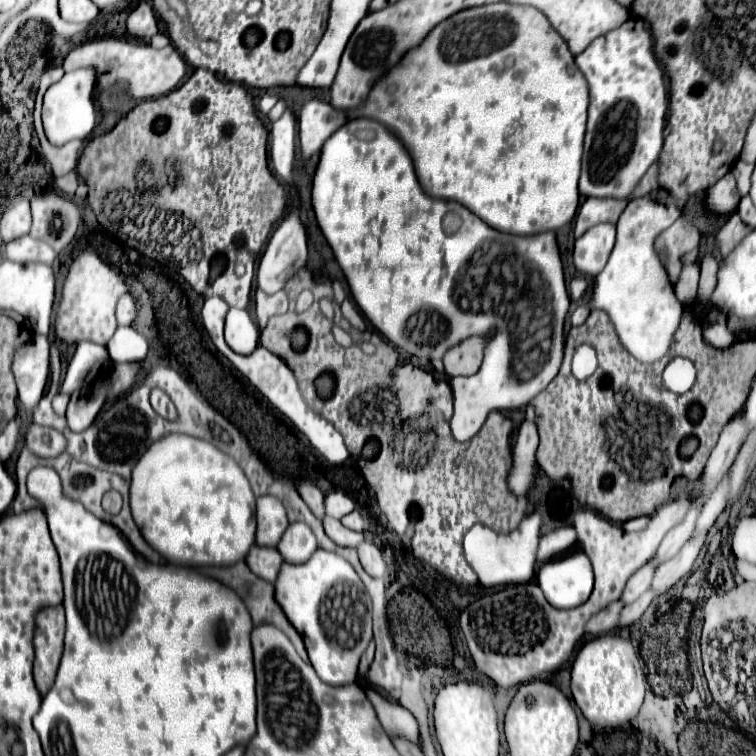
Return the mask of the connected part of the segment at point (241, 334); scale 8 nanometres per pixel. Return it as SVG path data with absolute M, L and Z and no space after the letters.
M231 308L225 320L225 342L233 352L249 356L259 344L259 328L247 310Z

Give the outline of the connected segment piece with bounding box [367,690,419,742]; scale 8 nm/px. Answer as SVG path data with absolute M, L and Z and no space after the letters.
M367 690L367 696L373 702L377 716L379 716L379 720L381 720L381 724L389 736L397 734L397 736L405 736L411 742L419 742L417 722L411 716L411 712L407 712L399 704L391 704L387 698L383 698L375 690Z

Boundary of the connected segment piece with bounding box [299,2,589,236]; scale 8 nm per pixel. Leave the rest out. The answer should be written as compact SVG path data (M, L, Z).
M497 2L497 4L485 4L481 8L465 8L465 12L457 12L453 16L449 16L449 20L443 20L441 24L437 24L437 28L433 28L433 32L429 32L429 36L425 36L425 40L417 48L409 50L395 64L395 68L391 68L371 88L371 92L369 92L367 100L361 104L361 108L353 108L353 110L345 112L345 110L335 110L331 104L321 102L321 100L309 100L309 102L305 102L303 108L301 108L301 112L299 112L299 148L301 148L301 160L307 162L315 152L321 150L323 142L339 126L347 124L349 120L353 120L353 118L377 120L377 122L385 124L393 132L393 136L397 136L405 144L407 152L413 158L413 166L415 166L419 184L425 190L425 194L429 194L433 198L455 200L455 202L463 204L475 216L479 216L481 220L485 220L485 224L489 224L491 228L497 228L499 232L521 234L521 236L527 234L527 236L531 236L531 234L539 234L541 230L543 232L547 232L547 230L559 230L561 226L569 224L575 218L575 212L577 212L577 206L579 206L577 180L579 180L581 171L589 106L587 80L581 74L581 70L573 64L573 54L567 48L559 48L559 46L565 46L565 42L555 32L555 28L549 24L547 16L541 10L533 8L533 6L519 6L519 4Z

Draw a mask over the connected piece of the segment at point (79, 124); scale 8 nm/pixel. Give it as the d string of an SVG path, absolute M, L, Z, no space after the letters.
M91 68L75 70L65 74L59 82L49 86L43 98L43 128L47 134L47 140L51 144L67 144L69 140L83 140L91 136L95 124L97 124L97 112L93 104L93 88L95 88L95 72Z

